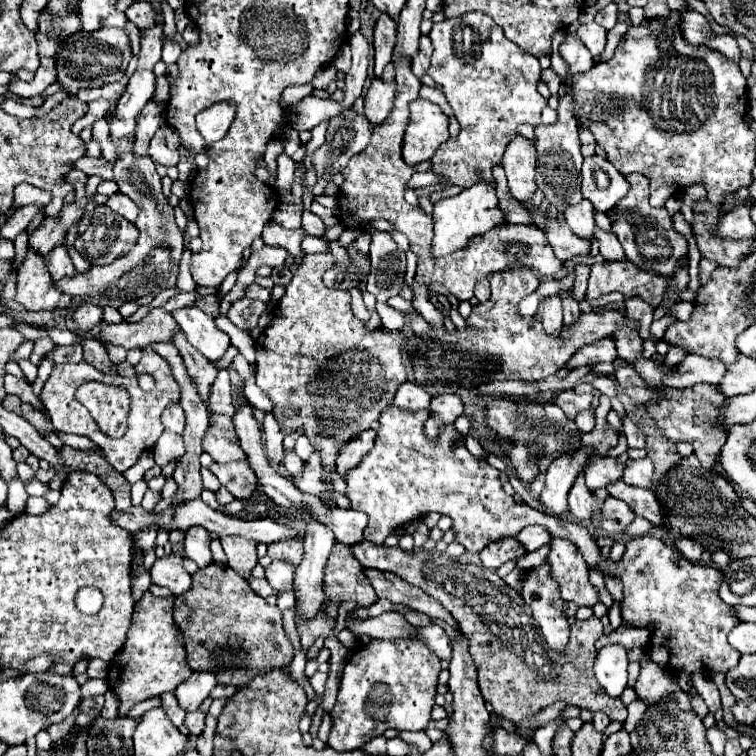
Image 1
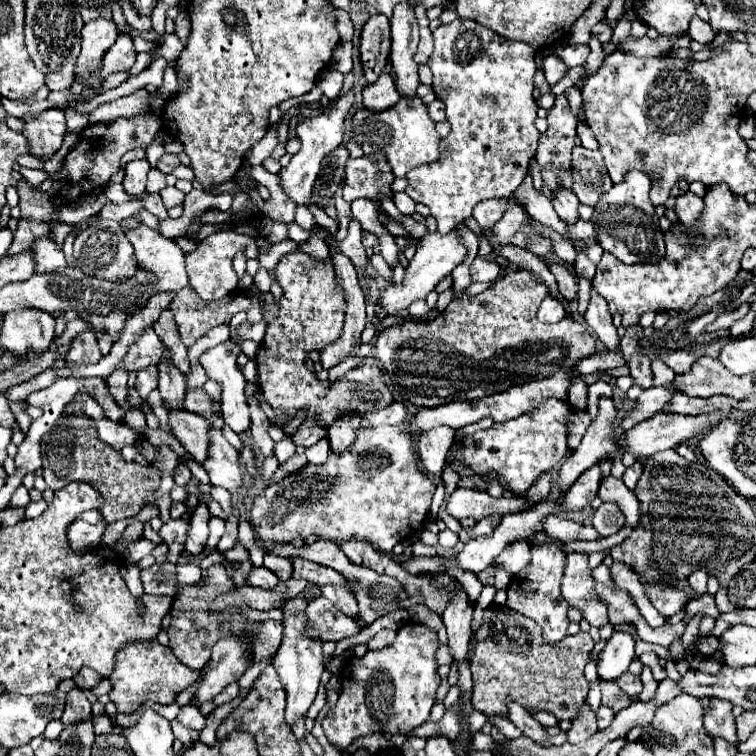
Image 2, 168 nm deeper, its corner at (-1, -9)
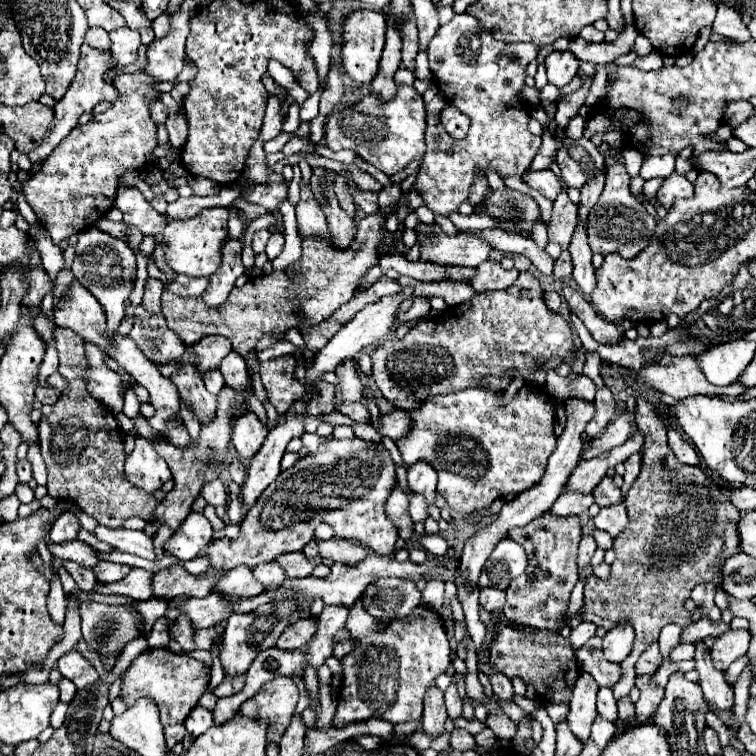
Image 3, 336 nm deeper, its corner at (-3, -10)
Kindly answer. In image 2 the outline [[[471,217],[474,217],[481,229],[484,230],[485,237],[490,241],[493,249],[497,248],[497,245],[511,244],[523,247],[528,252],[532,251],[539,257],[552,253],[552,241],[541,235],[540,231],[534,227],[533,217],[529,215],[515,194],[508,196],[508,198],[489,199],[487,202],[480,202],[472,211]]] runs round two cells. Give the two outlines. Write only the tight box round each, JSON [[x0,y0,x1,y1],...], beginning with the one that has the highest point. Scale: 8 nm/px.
[[484,194,553,257],[471,198,507,231]]

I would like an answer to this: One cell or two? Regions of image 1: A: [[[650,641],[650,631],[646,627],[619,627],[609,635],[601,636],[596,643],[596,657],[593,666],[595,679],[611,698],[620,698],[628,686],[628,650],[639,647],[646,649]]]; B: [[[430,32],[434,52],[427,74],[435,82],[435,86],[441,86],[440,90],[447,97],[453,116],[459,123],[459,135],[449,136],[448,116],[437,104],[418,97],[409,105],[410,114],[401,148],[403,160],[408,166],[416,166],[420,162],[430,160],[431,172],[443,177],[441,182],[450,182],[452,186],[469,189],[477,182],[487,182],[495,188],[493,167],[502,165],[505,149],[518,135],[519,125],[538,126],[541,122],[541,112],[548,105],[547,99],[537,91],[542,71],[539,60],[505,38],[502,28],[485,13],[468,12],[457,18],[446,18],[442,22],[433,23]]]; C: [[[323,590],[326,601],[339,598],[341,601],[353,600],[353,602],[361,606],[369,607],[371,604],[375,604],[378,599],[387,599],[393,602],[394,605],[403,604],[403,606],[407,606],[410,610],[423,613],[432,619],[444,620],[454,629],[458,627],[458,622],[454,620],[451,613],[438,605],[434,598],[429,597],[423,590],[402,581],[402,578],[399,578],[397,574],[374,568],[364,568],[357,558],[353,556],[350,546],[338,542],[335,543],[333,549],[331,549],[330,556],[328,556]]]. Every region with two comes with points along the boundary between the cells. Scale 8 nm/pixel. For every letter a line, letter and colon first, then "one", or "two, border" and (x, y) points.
A: two, border (598, 650), (608, 643), (619, 642), (627, 651)
B: two, border (449, 136), (438, 148), (430, 159)
C: two, border (365, 568), (363, 573), (375, 591), (377, 599)

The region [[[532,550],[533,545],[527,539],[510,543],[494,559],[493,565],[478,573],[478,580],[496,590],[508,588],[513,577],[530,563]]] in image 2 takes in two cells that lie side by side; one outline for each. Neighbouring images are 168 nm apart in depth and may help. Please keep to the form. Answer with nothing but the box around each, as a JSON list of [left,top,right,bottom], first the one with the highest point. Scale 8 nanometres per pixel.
[[493,539,533,575],[478,565,515,590]]

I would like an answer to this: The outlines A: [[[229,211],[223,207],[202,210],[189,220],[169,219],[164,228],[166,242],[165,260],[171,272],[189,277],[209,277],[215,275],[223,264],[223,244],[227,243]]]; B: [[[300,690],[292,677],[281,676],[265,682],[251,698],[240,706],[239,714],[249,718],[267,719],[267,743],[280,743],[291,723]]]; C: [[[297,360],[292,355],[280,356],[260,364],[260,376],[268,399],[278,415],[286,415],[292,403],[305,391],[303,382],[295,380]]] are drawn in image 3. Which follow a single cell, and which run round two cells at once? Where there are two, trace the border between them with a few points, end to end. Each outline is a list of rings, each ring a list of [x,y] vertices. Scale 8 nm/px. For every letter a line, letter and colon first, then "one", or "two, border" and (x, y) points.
A: one
B: one
C: one

